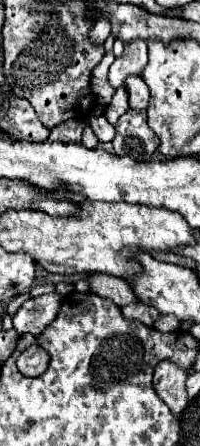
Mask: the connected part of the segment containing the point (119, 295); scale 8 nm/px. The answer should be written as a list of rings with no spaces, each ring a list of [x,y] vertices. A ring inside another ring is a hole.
[[[90,275],[88,281],[90,281],[92,293],[114,301],[118,307],[126,307],[130,303],[140,303],[126,279],[118,279],[114,275]]]

